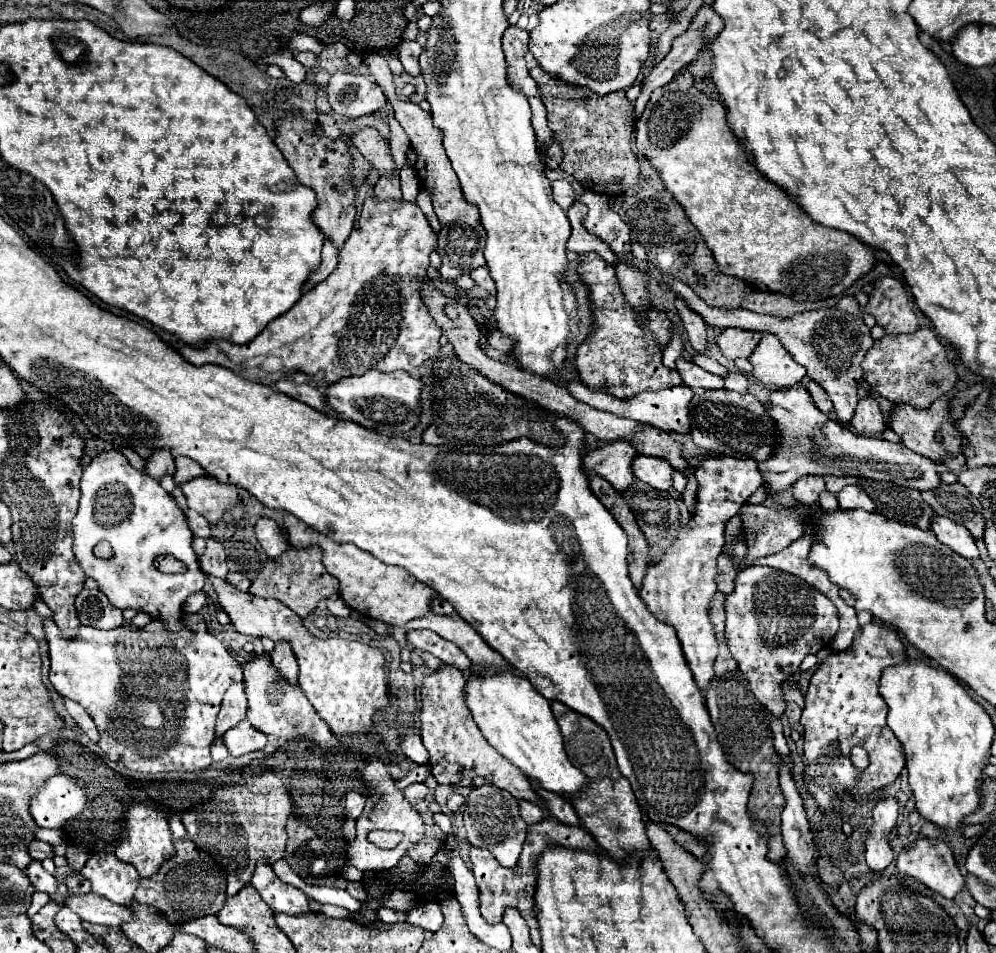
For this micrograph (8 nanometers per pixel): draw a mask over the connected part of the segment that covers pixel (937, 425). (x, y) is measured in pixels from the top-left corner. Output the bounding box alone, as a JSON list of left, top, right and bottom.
[891,395,961,461]

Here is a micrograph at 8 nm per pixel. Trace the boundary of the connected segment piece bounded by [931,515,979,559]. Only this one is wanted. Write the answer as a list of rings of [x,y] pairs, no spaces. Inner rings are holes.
[[[933,517],[931,521],[931,531],[937,535],[937,539],[951,547],[955,553],[963,555],[965,559],[977,559],[979,557],[979,549],[971,537],[971,533],[963,527],[957,525],[955,521],[951,521],[949,517]]]

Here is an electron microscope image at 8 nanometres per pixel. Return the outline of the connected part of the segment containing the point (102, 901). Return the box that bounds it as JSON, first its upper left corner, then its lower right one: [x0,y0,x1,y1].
[61,893,133,927]

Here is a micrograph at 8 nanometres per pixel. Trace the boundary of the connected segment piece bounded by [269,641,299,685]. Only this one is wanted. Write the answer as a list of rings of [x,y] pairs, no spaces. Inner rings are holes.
[[[285,641],[275,643],[275,647],[273,647],[273,651],[269,653],[269,657],[271,657],[271,663],[281,671],[281,675],[283,675],[289,683],[295,683],[295,685],[297,685],[299,667],[297,667],[297,659],[295,659],[295,653],[293,653],[291,645],[285,643]]]

